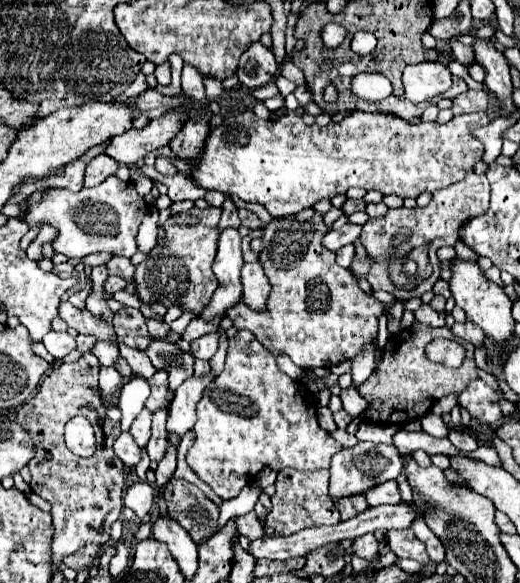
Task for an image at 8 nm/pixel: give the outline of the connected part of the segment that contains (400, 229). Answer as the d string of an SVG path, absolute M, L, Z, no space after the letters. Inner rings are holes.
M469 173L463 181L455 183L455 185L449 185L445 189L439 189L433 193L433 199L429 201L427 207L415 207L415 209L389 209L387 215L379 217L379 219L369 219L365 225L363 225L363 233L359 237L361 245L365 247L367 255L371 257L371 269L369 269L369 275L367 275L367 281L369 285L379 291L389 291L391 295L395 295L397 299L411 299L411 297L421 297L425 291L431 291L435 281L439 279L441 275L441 261L437 257L437 249L443 247L443 245L455 245L459 241L459 229L483 215L485 211L489 209L489 181L485 175L477 175L477 173ZM423 243L429 243L429 259L433 263L433 275L429 279L423 279L423 281L417 281L417 285L413 289L399 289L395 287L395 283L391 281L389 277L389 265L391 265L391 259L401 259L401 267L403 267L403 273L409 277L409 279L415 279L417 275L417 263L407 259L407 253L417 247L417 245L423 245Z

